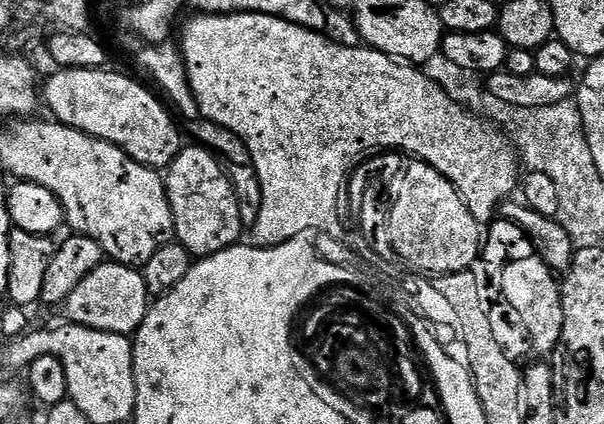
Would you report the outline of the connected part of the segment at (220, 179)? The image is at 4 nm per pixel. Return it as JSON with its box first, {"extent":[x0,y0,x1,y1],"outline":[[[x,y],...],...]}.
{"extent":[163,146,243,258],"outline":[[[204,146],[192,147],[182,147],[163,179],[173,215],[176,243],[185,247],[194,258],[200,258],[234,247],[242,239],[243,225],[239,218],[239,202],[222,161]]]}

